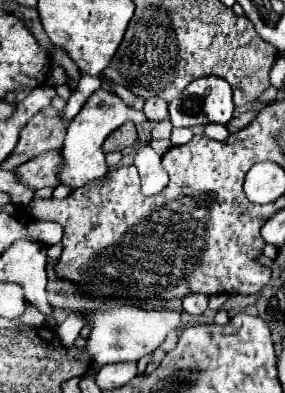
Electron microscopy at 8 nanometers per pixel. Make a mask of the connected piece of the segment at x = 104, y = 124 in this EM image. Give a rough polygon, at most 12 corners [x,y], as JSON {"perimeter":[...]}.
{"perimeter":[[94,91],[70,121],[58,179],[72,191],[104,179],[102,143],[149,121],[118,95]]}

